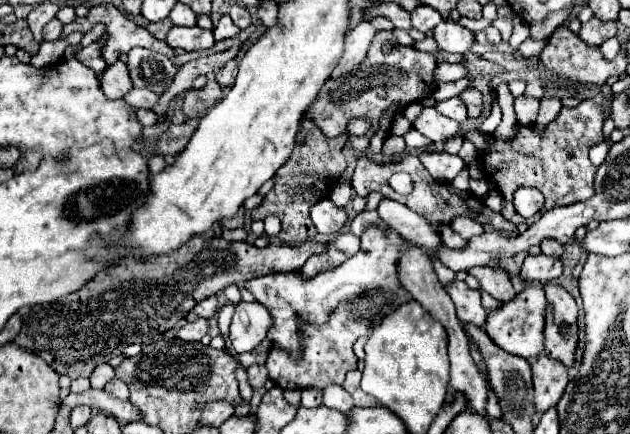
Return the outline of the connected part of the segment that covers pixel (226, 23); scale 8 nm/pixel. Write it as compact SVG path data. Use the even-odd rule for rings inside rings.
M223 16L223 18L219 20L219 24L215 26L215 30L213 30L217 42L227 40L227 38L233 38L237 32L239 32L239 28L233 24L233 20L231 20L229 16Z

